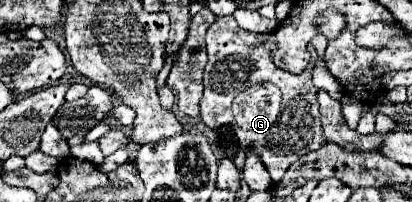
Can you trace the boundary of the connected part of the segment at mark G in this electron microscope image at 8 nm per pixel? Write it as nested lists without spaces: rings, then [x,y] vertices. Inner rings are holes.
[[[221,16],[211,24],[211,28],[207,30],[207,36],[205,36],[209,62],[203,72],[205,94],[201,98],[201,120],[209,128],[229,126],[235,132],[239,148],[241,148],[233,156],[237,170],[243,170],[245,150],[249,148],[249,150],[255,150],[259,160],[271,172],[273,182],[279,184],[283,178],[283,172],[293,162],[297,162],[301,156],[321,148],[325,144],[325,138],[321,132],[321,116],[319,116],[319,106],[317,106],[317,98],[315,98],[317,88],[311,82],[313,62],[305,72],[301,72],[297,76],[289,74],[285,70],[279,70],[271,62],[271,50],[275,48],[275,42],[271,42],[271,38],[273,38],[271,34],[251,34],[247,30],[241,30],[233,16]]]

